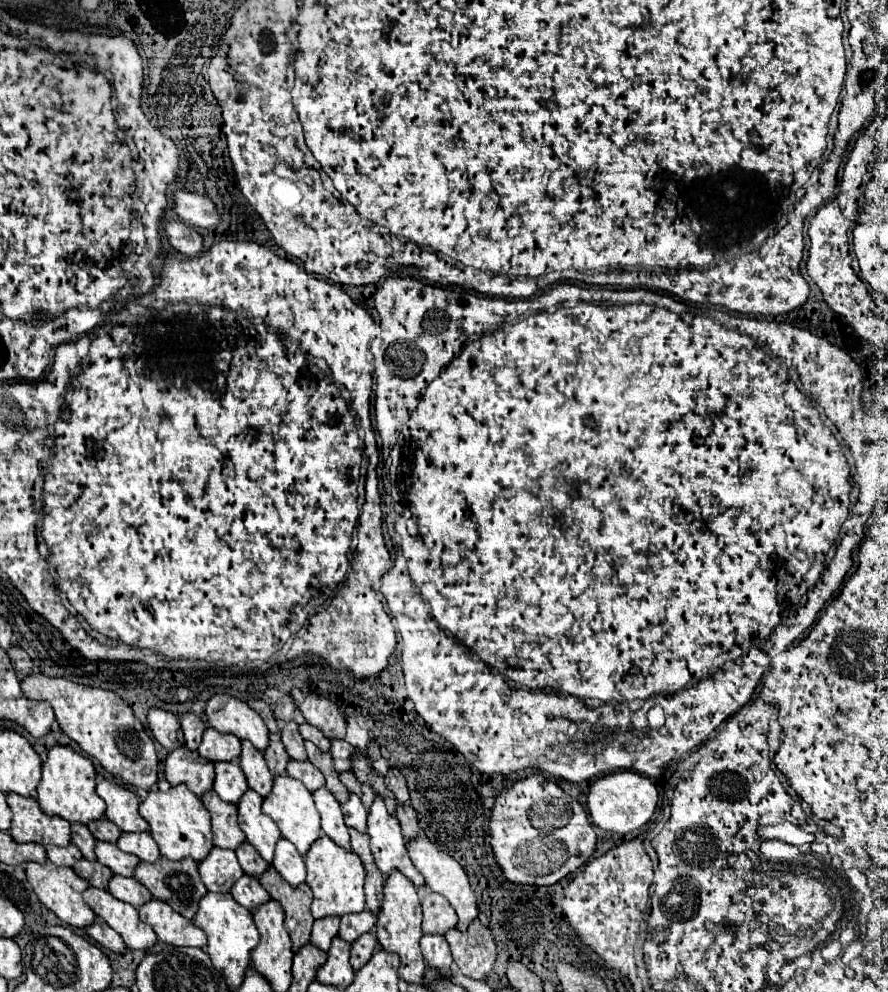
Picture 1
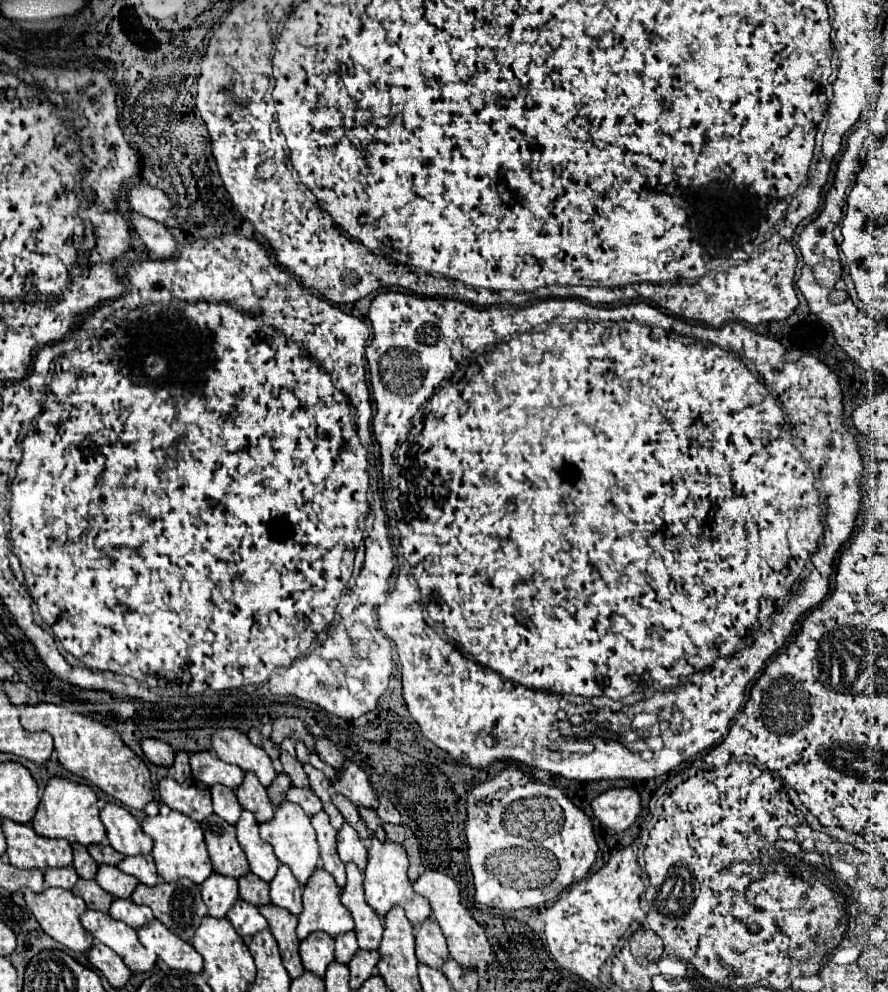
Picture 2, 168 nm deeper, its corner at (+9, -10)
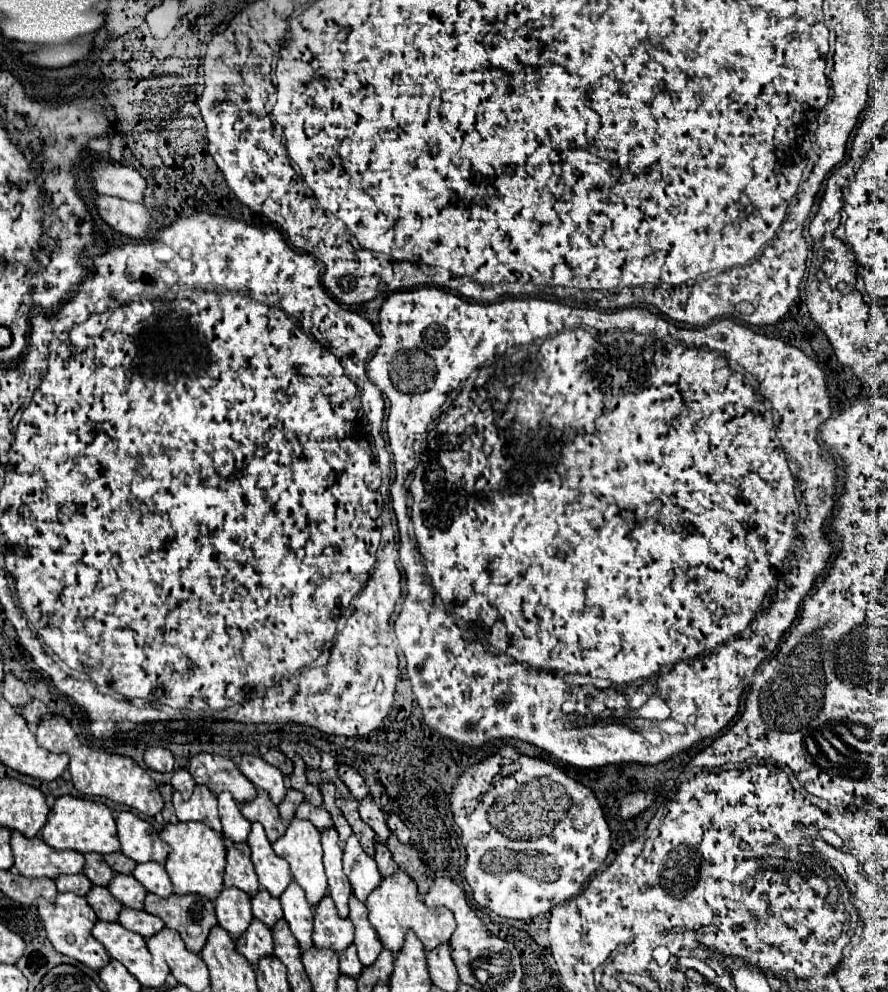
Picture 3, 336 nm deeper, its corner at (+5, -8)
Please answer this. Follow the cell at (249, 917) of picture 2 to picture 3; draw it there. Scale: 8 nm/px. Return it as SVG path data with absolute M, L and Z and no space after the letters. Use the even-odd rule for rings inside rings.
M253 920L251 926L249 926L249 930L237 940L235 948L237 948L237 952L239 952L241 956L245 956L253 966L257 966L261 958L273 954L271 930L269 930L263 922Z

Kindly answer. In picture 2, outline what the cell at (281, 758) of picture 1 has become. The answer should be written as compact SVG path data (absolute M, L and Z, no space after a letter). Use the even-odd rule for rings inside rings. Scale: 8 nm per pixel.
M279 772L277 778L267 786L267 794L269 794L269 800L273 806L277 806L279 802L285 800L285 792L289 790L289 786L291 786L289 776L285 772Z

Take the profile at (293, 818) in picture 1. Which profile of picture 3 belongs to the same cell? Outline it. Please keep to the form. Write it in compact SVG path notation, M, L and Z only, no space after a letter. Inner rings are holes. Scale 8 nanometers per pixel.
M295 818L289 822L285 836L281 836L275 844L273 850L277 856L281 856L283 860L289 862L291 872L295 882L305 890L307 902L311 906L317 906L321 902L321 898L327 894L327 878L323 872L323 848L321 848L321 832L317 828L313 828L313 824L309 824L307 820Z

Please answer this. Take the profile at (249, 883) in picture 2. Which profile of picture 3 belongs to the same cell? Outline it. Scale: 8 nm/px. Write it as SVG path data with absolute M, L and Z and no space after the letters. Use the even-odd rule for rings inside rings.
M265 890L257 892L257 896L253 896L251 906L253 906L253 916L257 920L265 922L265 926L269 926L269 928L273 928L275 922L283 918L283 910L281 910L279 900L269 896L269 892L265 892Z

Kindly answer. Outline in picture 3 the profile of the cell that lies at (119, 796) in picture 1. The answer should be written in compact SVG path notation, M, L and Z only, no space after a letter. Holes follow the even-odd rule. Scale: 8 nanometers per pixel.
M119 812L117 832L121 840L121 852L135 862L159 862L165 864L169 846L159 838L157 830L131 812Z

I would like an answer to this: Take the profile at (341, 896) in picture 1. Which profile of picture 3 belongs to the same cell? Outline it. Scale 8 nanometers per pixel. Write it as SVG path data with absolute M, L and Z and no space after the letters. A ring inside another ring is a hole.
M325 896L315 908L315 928L313 928L313 944L315 948L331 948L335 952L345 950L353 944L353 924L345 918L337 916L335 904L329 896Z

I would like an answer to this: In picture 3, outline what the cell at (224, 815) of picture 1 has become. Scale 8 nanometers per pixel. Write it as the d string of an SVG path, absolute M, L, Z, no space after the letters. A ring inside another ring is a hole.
M227 842L227 868L225 868L225 886L235 886L247 892L249 896L255 896L259 892L257 874L251 862L251 852L247 844L233 844Z

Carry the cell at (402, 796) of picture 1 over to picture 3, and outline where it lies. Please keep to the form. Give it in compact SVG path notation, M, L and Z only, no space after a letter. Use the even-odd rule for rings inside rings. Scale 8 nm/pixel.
M391 814L391 816L389 816L387 826L389 826L389 830L397 836L397 840L401 840L403 844L409 844L409 828L399 820L397 814Z

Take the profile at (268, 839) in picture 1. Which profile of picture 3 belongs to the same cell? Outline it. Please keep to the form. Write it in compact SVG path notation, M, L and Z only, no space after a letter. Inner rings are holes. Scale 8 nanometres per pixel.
M253 824L247 844L251 848L251 860L255 864L255 872L259 876L261 888L267 890L271 896L279 898L281 892L285 892L285 888L293 882L289 864L285 864L285 860L281 860L273 852L261 824Z

